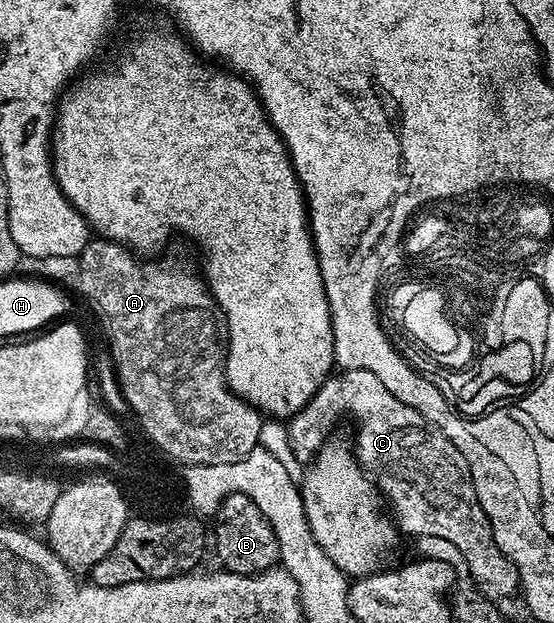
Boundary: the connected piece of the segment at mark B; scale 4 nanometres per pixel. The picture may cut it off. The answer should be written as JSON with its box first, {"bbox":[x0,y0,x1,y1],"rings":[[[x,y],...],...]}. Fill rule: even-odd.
{"bbox":[211,494,280,573],"rings":[[[228,494],[221,500],[221,506],[212,518],[211,545],[217,548],[217,557],[230,573],[261,573],[272,569],[280,562],[279,542],[271,523],[264,517],[259,507],[245,494]]]}

